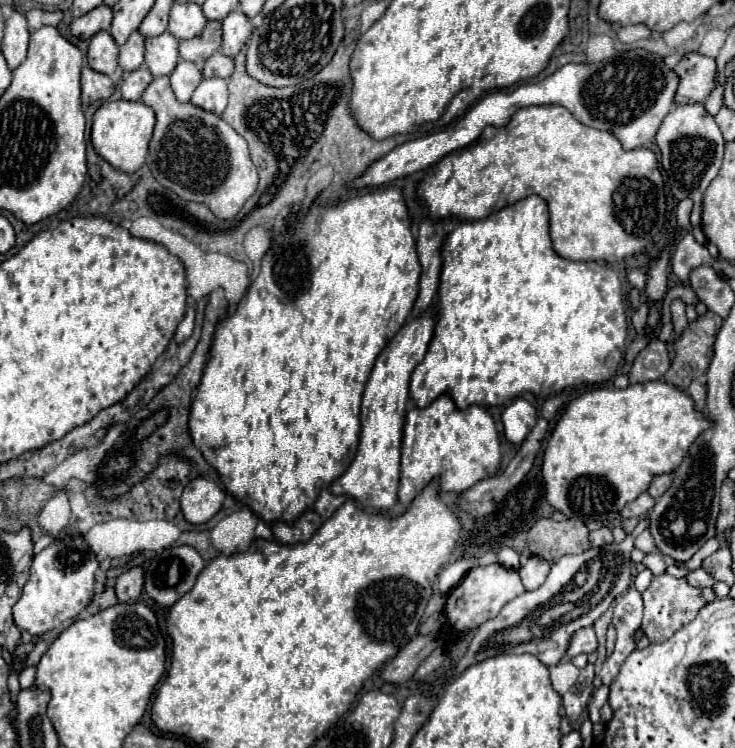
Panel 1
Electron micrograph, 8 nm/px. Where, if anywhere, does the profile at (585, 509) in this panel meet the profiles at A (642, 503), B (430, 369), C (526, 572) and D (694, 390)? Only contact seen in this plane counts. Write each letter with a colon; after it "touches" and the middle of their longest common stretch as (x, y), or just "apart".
A: touches (630, 502)
B: touches (597, 385)
C: apart
D: touches (693, 403)

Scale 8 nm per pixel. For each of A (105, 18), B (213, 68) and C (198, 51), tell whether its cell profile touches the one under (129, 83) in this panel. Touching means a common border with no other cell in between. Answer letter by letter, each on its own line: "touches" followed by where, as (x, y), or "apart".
A: apart
B: apart
C: apart

